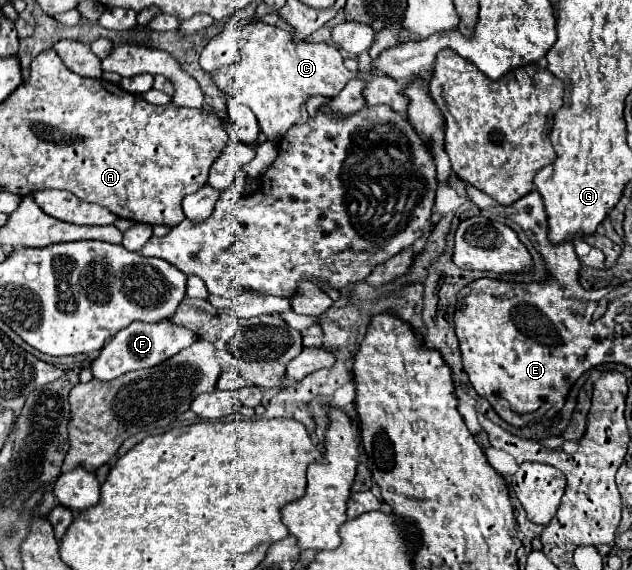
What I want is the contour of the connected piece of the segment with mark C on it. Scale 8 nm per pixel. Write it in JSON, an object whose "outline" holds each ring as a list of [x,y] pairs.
{"outline":[[[254,17],[251,24],[243,28],[242,53],[237,54],[235,66],[217,72],[213,82],[219,86],[221,92],[239,98],[245,106],[249,106],[255,112],[259,128],[269,140],[277,142],[285,136],[285,132],[299,120],[299,106],[307,102],[309,96],[313,94],[337,96],[351,78],[367,80],[365,100],[369,106],[387,104],[395,108],[395,112],[407,110],[409,100],[405,96],[405,88],[393,78],[349,72],[343,66],[343,56],[337,48],[311,42],[291,44],[291,34],[287,30],[281,30],[279,26],[273,24],[265,24],[258,19]]]}

